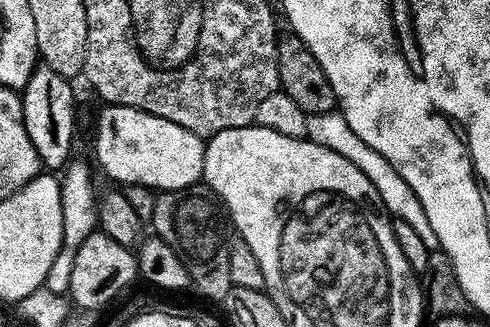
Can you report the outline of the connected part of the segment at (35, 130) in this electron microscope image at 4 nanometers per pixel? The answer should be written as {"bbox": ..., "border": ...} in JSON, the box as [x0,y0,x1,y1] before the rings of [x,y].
{"bbox":[22,65,76,169],"border":[[[40,65],[30,77],[28,84],[22,88],[22,113],[24,114],[26,133],[37,150],[41,164],[48,169],[63,168],[73,158],[72,138],[76,135],[76,95],[72,92],[73,84],[64,79],[54,69]]]}

